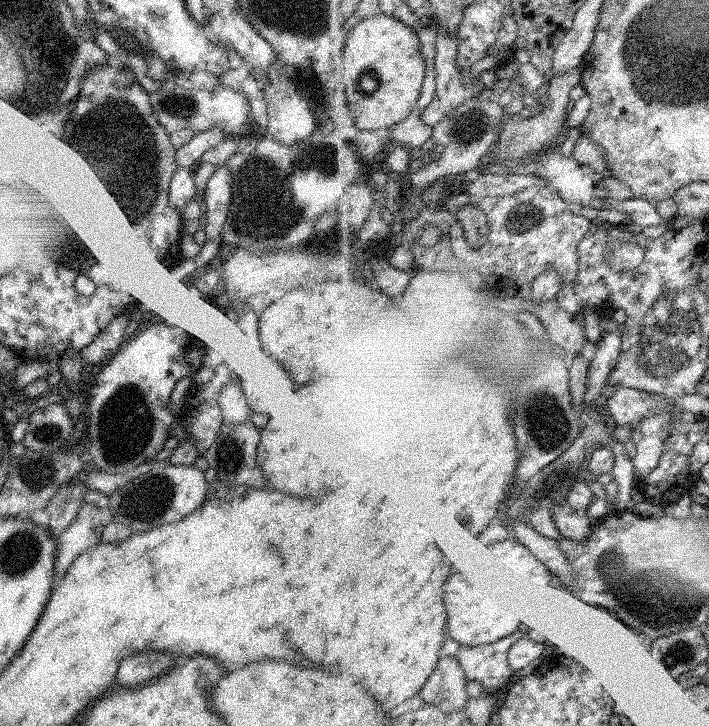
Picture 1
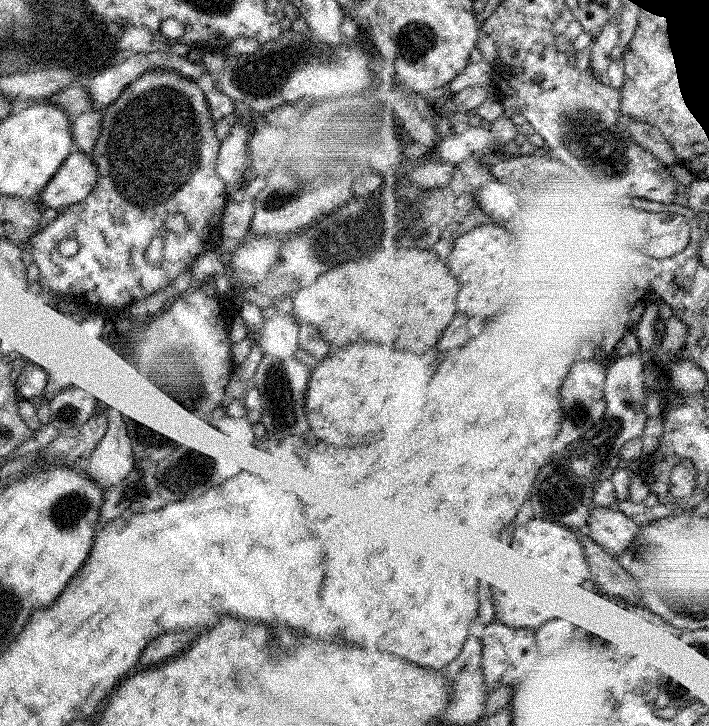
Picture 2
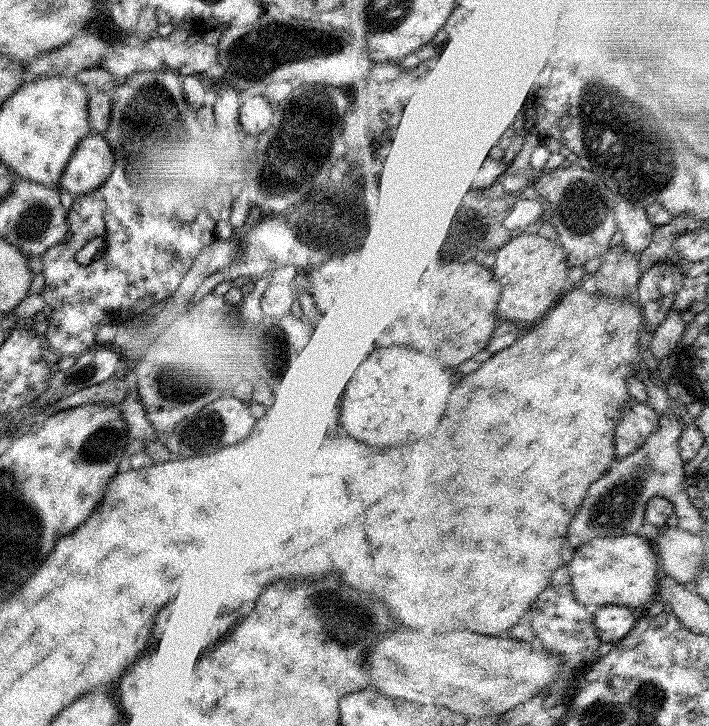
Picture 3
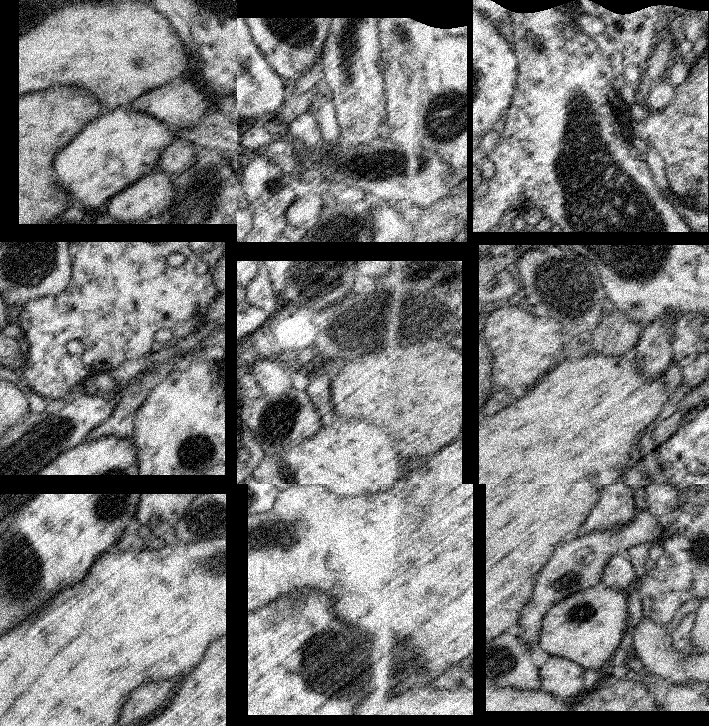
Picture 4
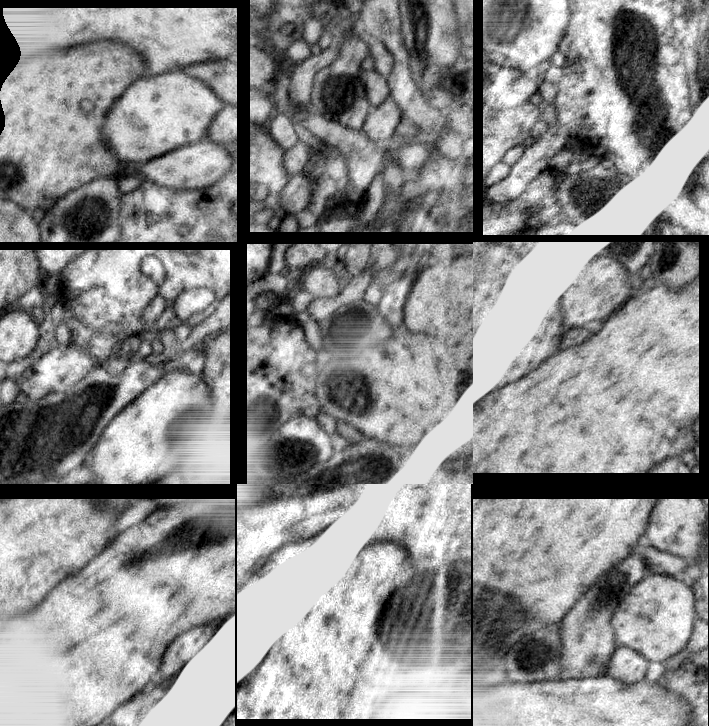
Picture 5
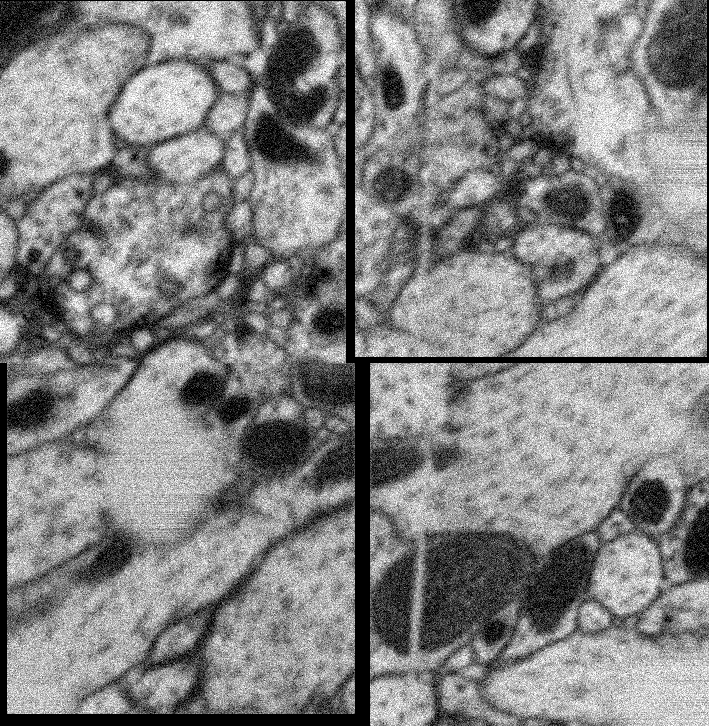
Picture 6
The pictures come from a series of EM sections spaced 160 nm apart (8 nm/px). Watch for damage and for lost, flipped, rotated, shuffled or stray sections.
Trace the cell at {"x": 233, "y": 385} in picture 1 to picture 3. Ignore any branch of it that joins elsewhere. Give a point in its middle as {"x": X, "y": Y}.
{"x": 277, "y": 301}

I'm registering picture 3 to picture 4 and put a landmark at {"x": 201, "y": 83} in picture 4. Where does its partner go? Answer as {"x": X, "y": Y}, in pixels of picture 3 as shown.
{"x": 135, "y": 28}

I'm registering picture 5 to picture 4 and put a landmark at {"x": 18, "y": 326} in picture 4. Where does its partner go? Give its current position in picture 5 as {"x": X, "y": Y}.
{"x": 64, "y": 284}

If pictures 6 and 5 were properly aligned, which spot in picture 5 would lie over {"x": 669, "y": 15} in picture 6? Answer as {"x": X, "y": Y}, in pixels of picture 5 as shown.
{"x": 702, "y": 14}

